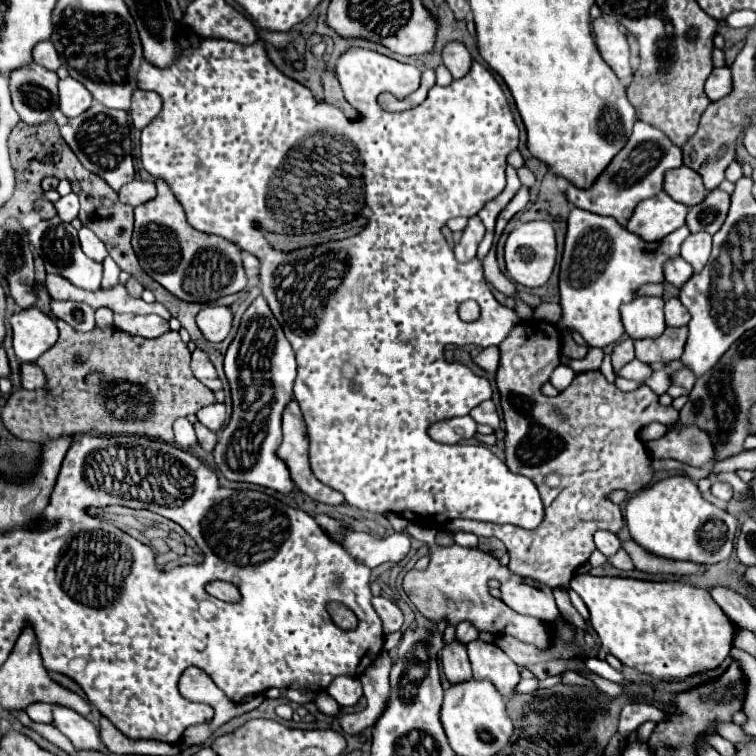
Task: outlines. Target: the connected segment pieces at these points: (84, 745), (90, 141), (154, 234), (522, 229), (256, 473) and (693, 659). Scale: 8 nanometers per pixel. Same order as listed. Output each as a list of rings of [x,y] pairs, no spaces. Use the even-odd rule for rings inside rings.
[[[54,705],[54,725],[72,741],[78,751],[106,751],[96,727],[72,709]]]
[[[100,103],[92,105],[86,113],[70,119],[64,127],[60,127],[64,141],[70,145],[78,161],[94,175],[102,177],[114,191],[120,191],[124,183],[134,179],[134,165],[130,155],[130,127],[128,113],[120,109],[108,109]]]
[[[156,181],[158,195],[148,205],[136,207],[136,223],[132,235],[132,247],[140,259],[142,269],[158,281],[166,291],[182,301],[202,303],[202,285],[210,285],[212,299],[220,299],[238,293],[246,287],[246,275],[242,269],[240,249],[230,241],[192,229],[180,209],[176,197],[164,181]]]
[[[530,221],[518,225],[506,239],[504,261],[506,261],[506,273],[512,281],[524,287],[542,287],[550,279],[550,273],[556,263],[556,241],[552,225],[548,221]]]
[[[262,295],[254,299],[242,317],[240,329],[224,355],[224,373],[230,383],[234,409],[230,423],[220,431],[212,451],[216,467],[230,481],[246,481],[290,493],[294,483],[284,461],[278,461],[276,449],[282,441],[282,411],[292,399],[296,357]]]
[[[576,575],[570,581],[570,587],[582,597],[590,609],[590,623],[598,633],[602,645],[618,657],[626,667],[634,667],[640,673],[652,675],[656,681],[682,681],[692,675],[712,671],[722,665],[728,657],[736,623],[720,609],[712,599],[710,591],[694,587],[686,581],[642,581],[632,577],[592,577]]]

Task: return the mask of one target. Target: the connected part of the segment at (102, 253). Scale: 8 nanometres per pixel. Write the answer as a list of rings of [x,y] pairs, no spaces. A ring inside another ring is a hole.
[[[82,227],[78,231],[78,238],[80,246],[85,255],[88,255],[90,259],[94,261],[104,261],[108,257],[108,251],[104,247],[104,243],[96,237],[96,234],[88,229],[88,227]]]

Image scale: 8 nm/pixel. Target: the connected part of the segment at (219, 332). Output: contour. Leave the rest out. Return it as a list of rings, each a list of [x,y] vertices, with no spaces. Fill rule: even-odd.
[[[206,307],[198,313],[196,321],[208,341],[224,341],[232,325],[232,313],[228,307]]]

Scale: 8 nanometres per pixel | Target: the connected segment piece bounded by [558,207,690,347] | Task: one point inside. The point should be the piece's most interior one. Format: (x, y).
(603, 265)

